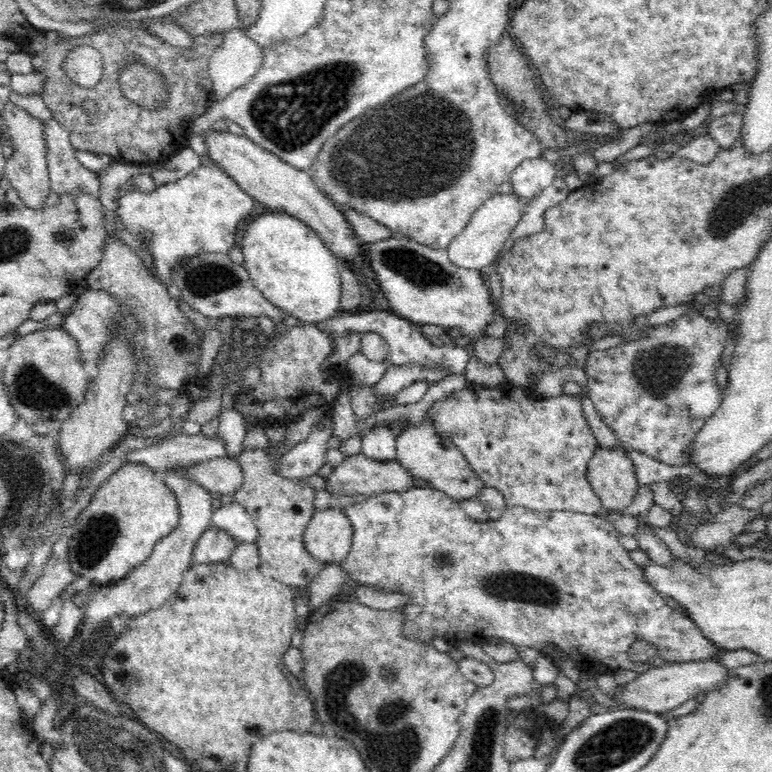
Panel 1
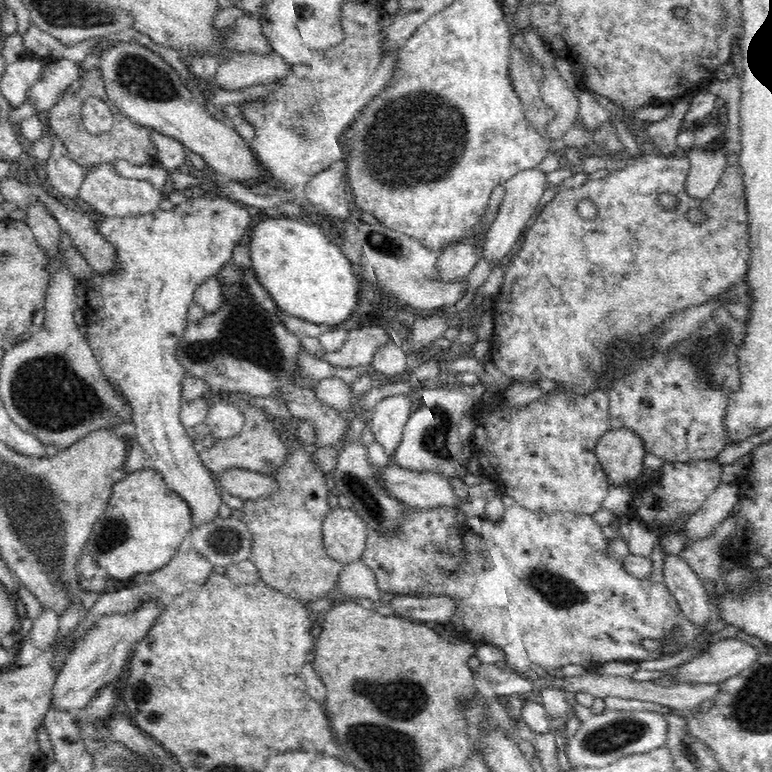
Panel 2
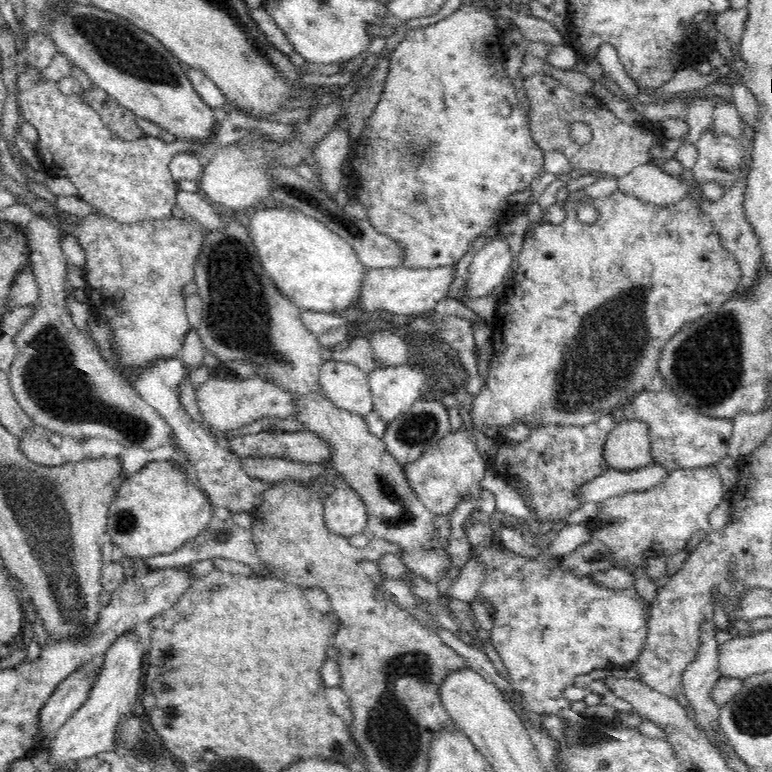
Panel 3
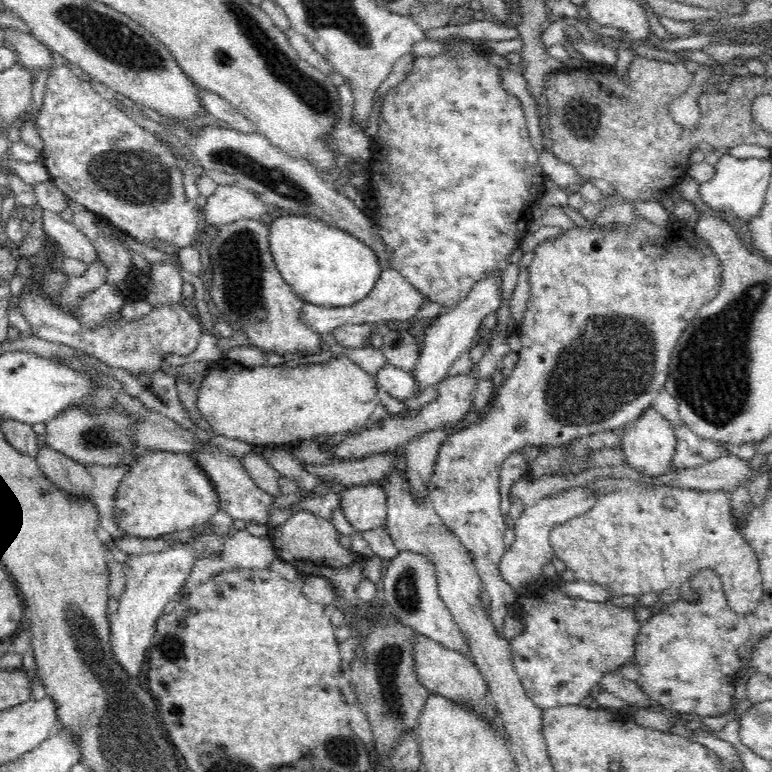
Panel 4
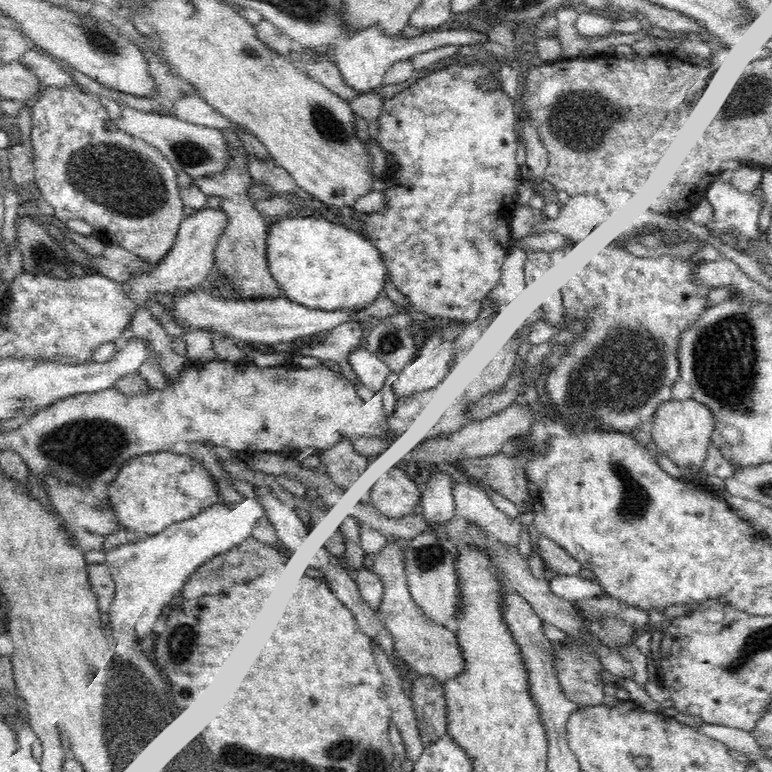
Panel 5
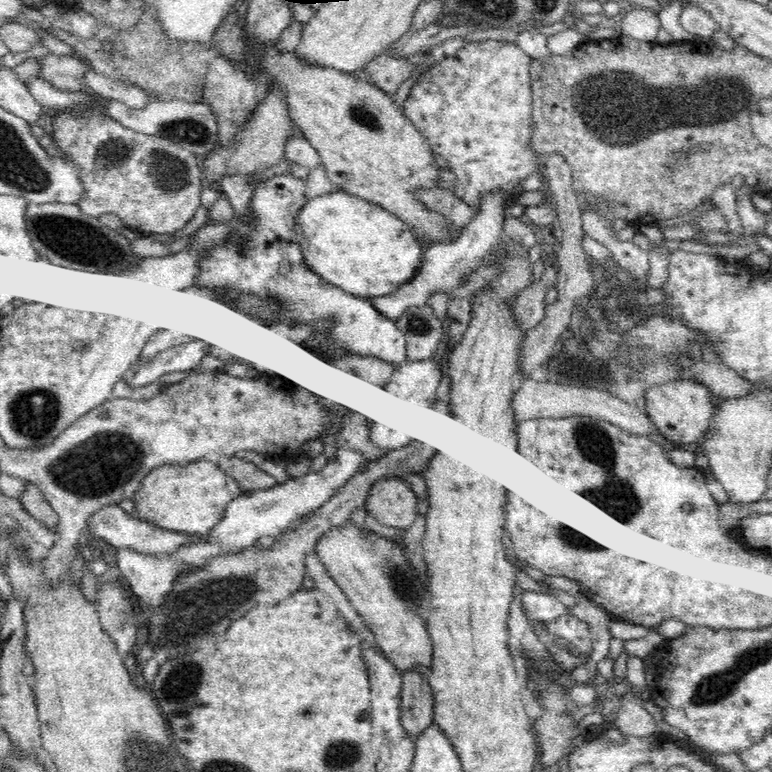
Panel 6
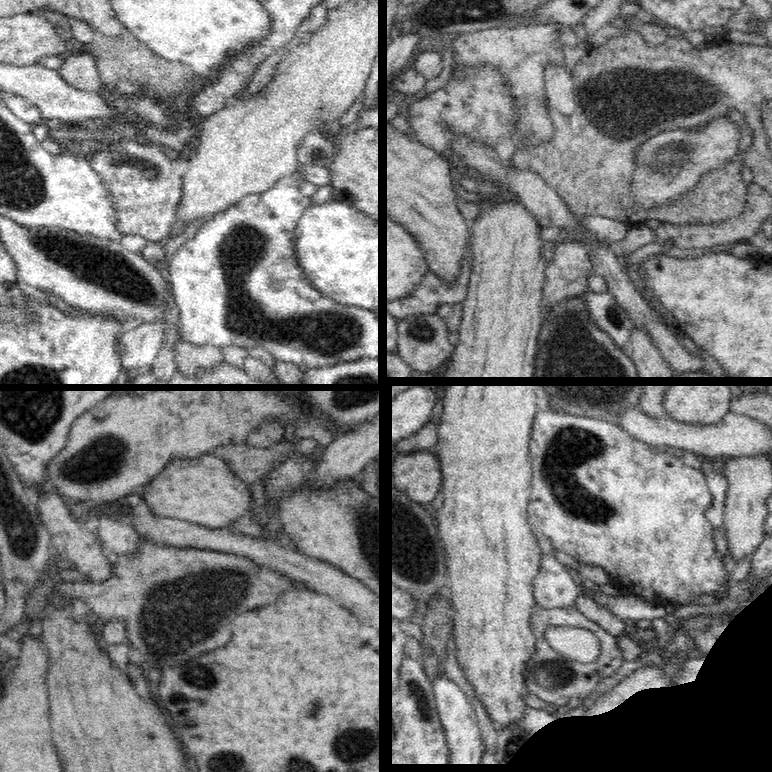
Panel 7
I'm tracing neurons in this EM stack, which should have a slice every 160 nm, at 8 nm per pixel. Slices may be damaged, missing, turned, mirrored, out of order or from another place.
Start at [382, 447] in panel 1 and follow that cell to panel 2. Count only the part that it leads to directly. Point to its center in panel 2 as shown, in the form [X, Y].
[389, 419]

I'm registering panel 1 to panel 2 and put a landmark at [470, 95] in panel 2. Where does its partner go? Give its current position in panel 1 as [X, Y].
[473, 103]

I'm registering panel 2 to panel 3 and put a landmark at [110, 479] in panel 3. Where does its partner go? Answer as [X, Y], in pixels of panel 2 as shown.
[107, 483]

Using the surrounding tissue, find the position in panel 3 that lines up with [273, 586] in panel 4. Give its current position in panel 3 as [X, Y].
[279, 590]

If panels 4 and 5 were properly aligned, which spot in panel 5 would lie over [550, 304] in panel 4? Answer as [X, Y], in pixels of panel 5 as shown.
[566, 302]

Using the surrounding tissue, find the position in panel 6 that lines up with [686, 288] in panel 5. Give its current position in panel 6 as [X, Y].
[674, 283]

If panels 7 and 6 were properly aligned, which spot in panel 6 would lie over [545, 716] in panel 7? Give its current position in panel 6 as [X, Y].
[535, 738]

